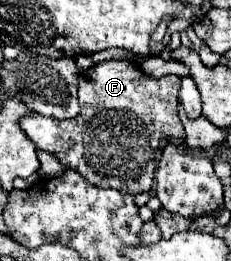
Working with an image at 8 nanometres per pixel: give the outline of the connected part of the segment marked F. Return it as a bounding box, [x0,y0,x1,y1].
[20,59,184,195]

